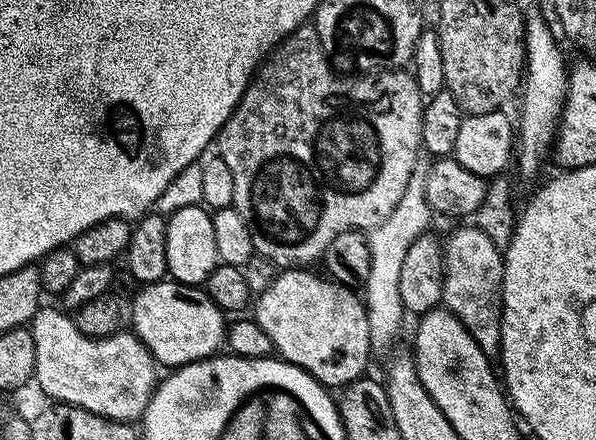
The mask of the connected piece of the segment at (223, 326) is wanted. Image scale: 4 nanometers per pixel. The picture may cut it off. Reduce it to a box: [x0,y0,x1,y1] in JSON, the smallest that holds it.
[128,278,228,370]

